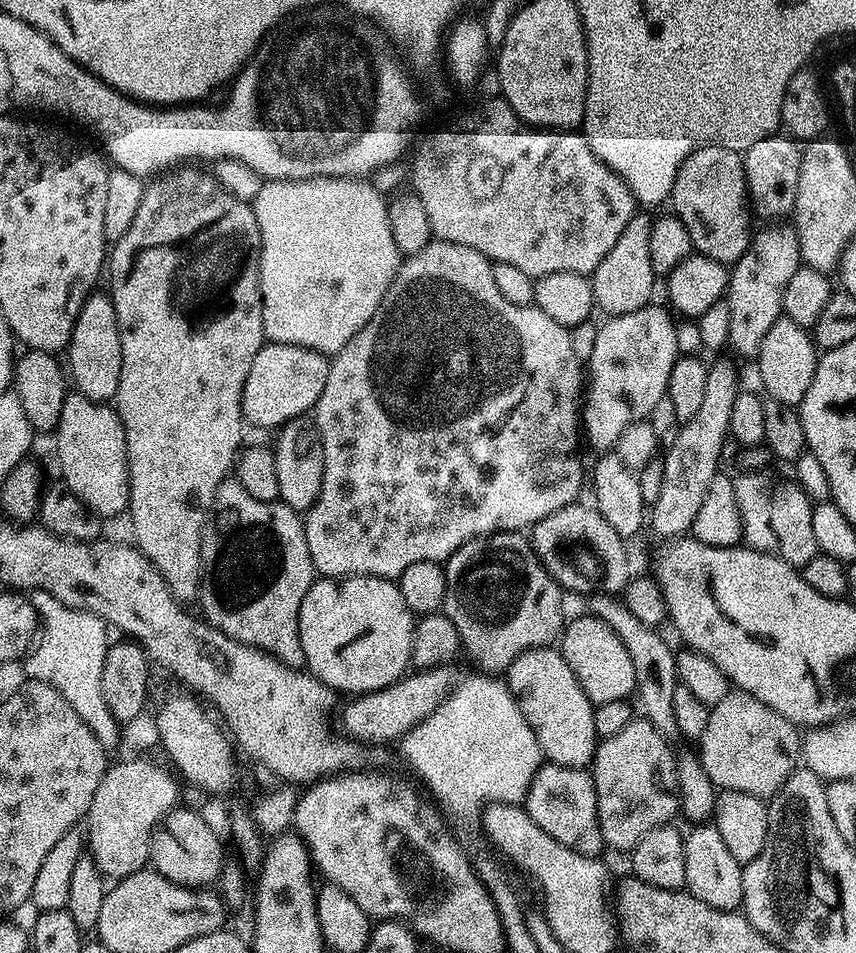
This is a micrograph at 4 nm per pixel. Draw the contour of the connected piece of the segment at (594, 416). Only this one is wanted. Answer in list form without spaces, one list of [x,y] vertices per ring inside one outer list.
[[[655,306],[639,308],[630,314],[605,319],[603,321],[605,324],[601,323],[598,327],[594,354],[590,354],[586,362],[586,395],[582,400],[582,432],[587,443],[589,440],[597,448],[595,450],[597,453],[603,454],[615,449],[622,430],[626,430],[626,426],[634,422],[647,420],[654,406],[668,391],[670,370],[678,358],[677,321],[672,320],[673,313],[667,307],[664,308]]]

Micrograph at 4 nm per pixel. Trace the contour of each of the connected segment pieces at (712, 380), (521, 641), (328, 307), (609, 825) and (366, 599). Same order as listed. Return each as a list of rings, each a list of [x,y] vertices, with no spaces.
[[[716,360],[708,364],[702,407],[694,418],[681,423],[678,438],[663,449],[662,494],[658,502],[650,505],[650,528],[652,524],[653,534],[661,536],[661,541],[671,542],[691,533],[694,518],[698,518],[698,509],[702,507],[702,498],[706,498],[710,482],[721,471],[720,455],[724,452],[724,443],[730,440],[730,410],[734,410],[736,397],[742,391],[737,361],[732,360]]]
[[[497,530],[491,536],[479,536],[470,542],[466,542],[446,561],[444,564],[444,573],[446,574],[446,598],[444,599],[442,611],[444,615],[450,618],[450,622],[454,622],[454,630],[458,630],[458,638],[460,639],[463,655],[465,657],[468,655],[480,667],[477,669],[481,673],[507,673],[509,666],[526,650],[530,650],[531,648],[547,648],[559,641],[566,623],[566,615],[564,616],[564,597],[566,596],[554,577],[547,572],[542,561],[536,556],[532,540],[523,531],[502,532]]]
[[[350,176],[264,180],[251,205],[260,231],[265,341],[335,354],[374,318],[402,257],[390,234],[386,200],[368,183]]]
[[[633,718],[618,734],[603,737],[597,743],[596,753],[590,765],[596,801],[598,802],[598,822],[602,830],[605,845],[611,848],[631,850],[650,834],[650,830],[672,824],[680,812],[680,787],[676,773],[677,753],[672,753],[669,737],[658,734],[649,720]]]
[[[380,576],[313,579],[310,590],[306,590],[306,598],[302,598],[302,610],[298,610],[298,634],[307,671],[337,694],[380,692],[395,684],[412,664],[415,629],[414,614],[406,606],[406,598],[402,598],[399,583]]]

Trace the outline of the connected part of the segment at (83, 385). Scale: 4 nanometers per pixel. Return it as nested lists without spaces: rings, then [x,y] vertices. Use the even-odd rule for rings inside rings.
[[[96,290],[86,298],[72,327],[67,356],[66,364],[70,369],[70,380],[75,391],[99,404],[115,401],[118,378],[122,378],[122,338],[111,295],[104,293],[103,296],[100,290]]]

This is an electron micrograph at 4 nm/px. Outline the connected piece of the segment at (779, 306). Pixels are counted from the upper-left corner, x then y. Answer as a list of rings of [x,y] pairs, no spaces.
[[[768,226],[765,232],[758,231],[751,237],[749,246],[745,253],[731,265],[728,274],[728,291],[726,299],[730,306],[730,338],[728,339],[728,348],[736,351],[737,357],[748,356],[755,357],[762,346],[762,338],[766,338],[766,333],[774,322],[782,318],[784,311],[784,295],[786,294],[786,285],[790,283],[790,278],[794,278],[796,271],[802,266],[800,259],[800,243],[796,237],[795,227],[776,228],[780,226]]]

